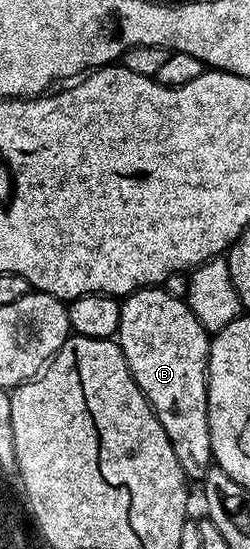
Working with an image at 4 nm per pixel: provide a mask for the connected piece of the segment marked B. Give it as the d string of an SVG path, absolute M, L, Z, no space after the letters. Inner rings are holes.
M157 285L123 296L118 342L138 389L142 389L162 429L166 429L166 437L170 437L184 478L203 481L214 466L208 420L209 332L184 299Z

